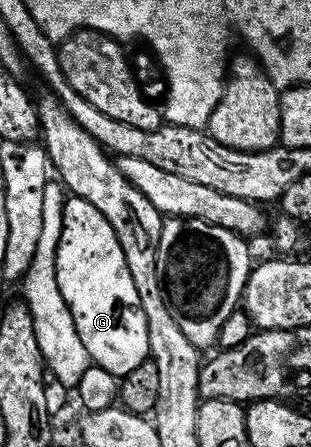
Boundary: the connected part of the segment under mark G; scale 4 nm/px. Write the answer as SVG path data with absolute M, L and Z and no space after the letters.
M75 196L64 203L64 227L58 248L58 288L62 288L62 296L72 310L74 324L78 328L78 336L82 336L82 344L86 344L86 352L95 365L122 380L134 372L138 364L149 361L150 332L146 312L142 312L140 307L138 288L134 288L134 276L130 276L122 244L118 244L118 236L114 236L110 220L106 220L106 216L102 216L94 204L86 204L86 200Z

